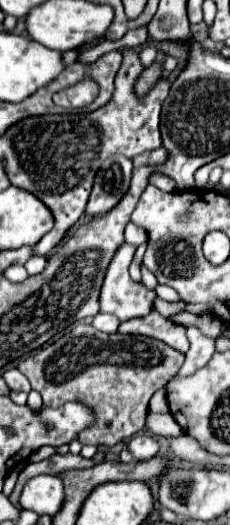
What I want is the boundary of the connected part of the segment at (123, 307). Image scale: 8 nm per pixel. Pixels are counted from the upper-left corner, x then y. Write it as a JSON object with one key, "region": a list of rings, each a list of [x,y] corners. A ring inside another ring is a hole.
{"region":[[[127,242],[117,248],[111,264],[107,266],[99,294],[101,312],[115,314],[119,320],[149,314],[151,302],[155,298],[153,290],[147,290],[139,282],[133,282],[129,276],[129,264],[133,260],[135,250],[137,248]]]}

